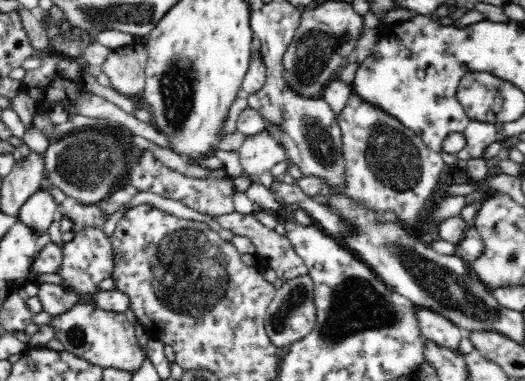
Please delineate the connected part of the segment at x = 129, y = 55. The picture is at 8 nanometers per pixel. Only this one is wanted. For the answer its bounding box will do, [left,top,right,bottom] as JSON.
[101,41,147,95]

